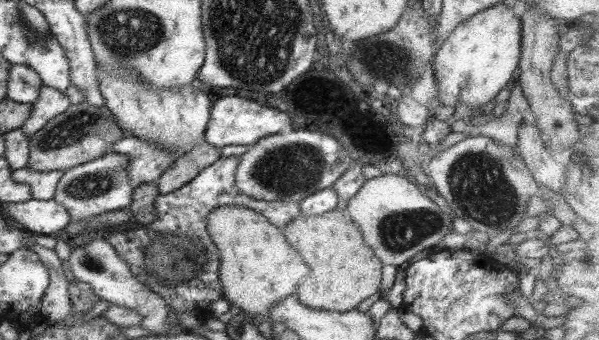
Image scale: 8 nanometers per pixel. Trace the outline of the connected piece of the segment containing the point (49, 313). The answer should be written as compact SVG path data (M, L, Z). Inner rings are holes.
M30 232L32 242L30 250L35 251L41 262L46 266L50 281L46 286L45 294L39 303L39 318L54 323L65 318L72 311L72 302L68 293L69 281L62 268L62 260L58 258L56 250L44 248L35 242L35 235Z

